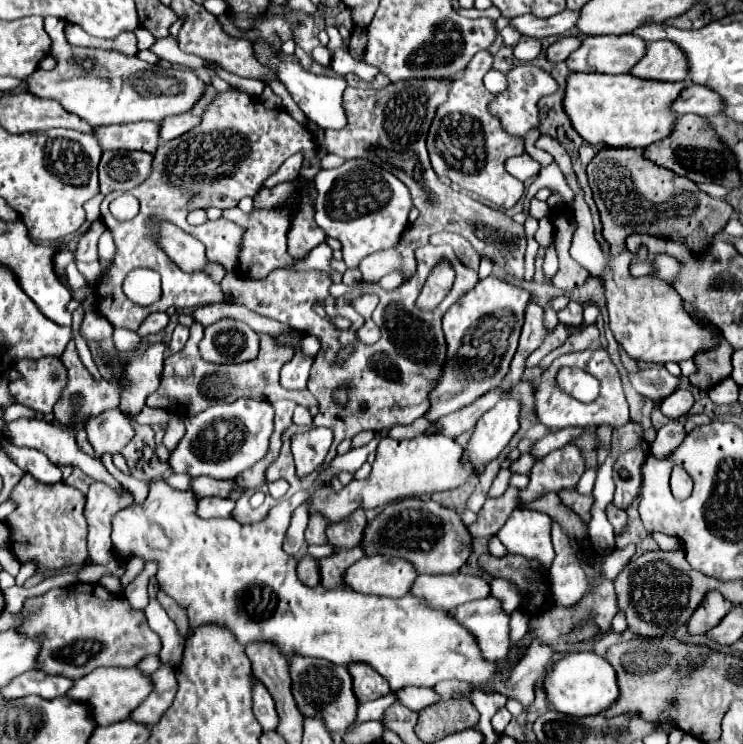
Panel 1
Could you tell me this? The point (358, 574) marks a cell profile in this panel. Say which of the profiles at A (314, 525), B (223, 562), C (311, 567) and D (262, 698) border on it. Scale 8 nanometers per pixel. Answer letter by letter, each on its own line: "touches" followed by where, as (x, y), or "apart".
A: apart
B: touches (372, 594)
C: apart
D: apart

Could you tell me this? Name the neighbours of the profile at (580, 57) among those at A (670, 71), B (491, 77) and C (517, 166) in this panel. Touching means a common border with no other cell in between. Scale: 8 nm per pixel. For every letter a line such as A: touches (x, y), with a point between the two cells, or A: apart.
A: touches (639, 59)
B: apart
C: apart

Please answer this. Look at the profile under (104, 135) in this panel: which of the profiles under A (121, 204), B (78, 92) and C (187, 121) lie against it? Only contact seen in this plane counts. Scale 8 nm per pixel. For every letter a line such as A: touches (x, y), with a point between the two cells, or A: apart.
A: apart
B: touches (115, 124)
C: touches (158, 132)

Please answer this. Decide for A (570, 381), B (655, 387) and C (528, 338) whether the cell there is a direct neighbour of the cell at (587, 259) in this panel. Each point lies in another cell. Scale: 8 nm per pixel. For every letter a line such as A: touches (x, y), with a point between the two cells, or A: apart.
A: apart
B: touches (657, 363)
C: apart

